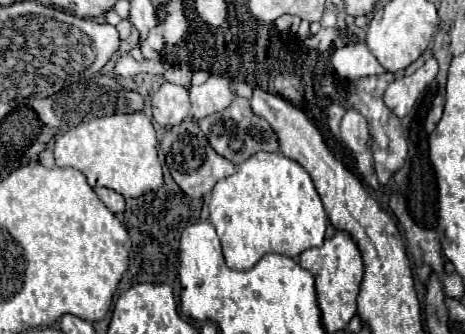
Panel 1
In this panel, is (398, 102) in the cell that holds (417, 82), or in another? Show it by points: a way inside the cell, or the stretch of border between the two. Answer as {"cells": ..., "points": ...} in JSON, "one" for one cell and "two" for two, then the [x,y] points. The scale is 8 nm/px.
{"cells":"one","points":[[408,99]]}

